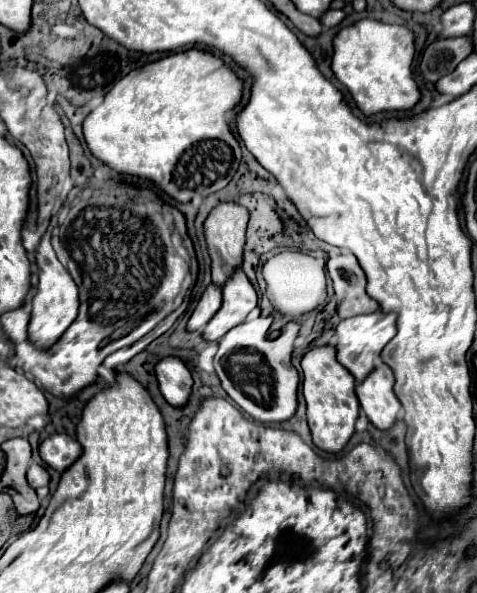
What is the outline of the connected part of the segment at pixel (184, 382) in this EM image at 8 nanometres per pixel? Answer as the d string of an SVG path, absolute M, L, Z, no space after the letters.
M162 357L154 365L154 371L164 399L174 407L186 405L192 389L192 375L184 361L180 357Z

